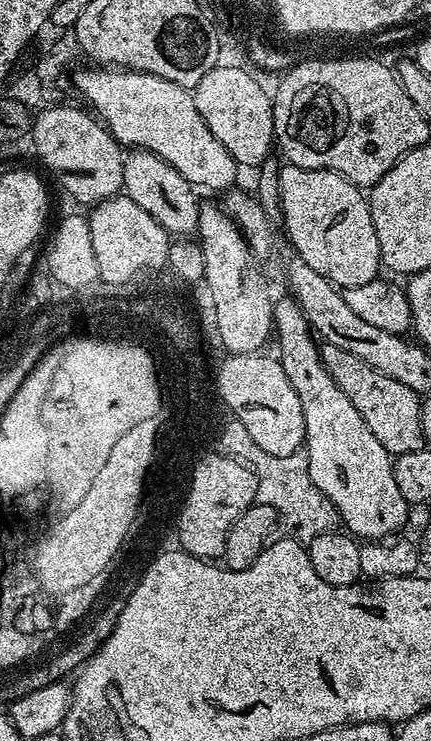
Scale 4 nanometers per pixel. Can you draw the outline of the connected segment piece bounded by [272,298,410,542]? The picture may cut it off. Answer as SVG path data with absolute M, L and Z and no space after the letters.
M277 299L272 305L272 326L275 339L280 339L280 365L302 402L302 418L306 422L304 448L314 486L334 502L341 525L353 537L364 542L384 542L395 537L409 518L410 505L402 498L398 482L394 482L392 453L374 438L374 430L362 422L354 402L346 398L342 386L326 370L320 357L321 345L299 302Z

